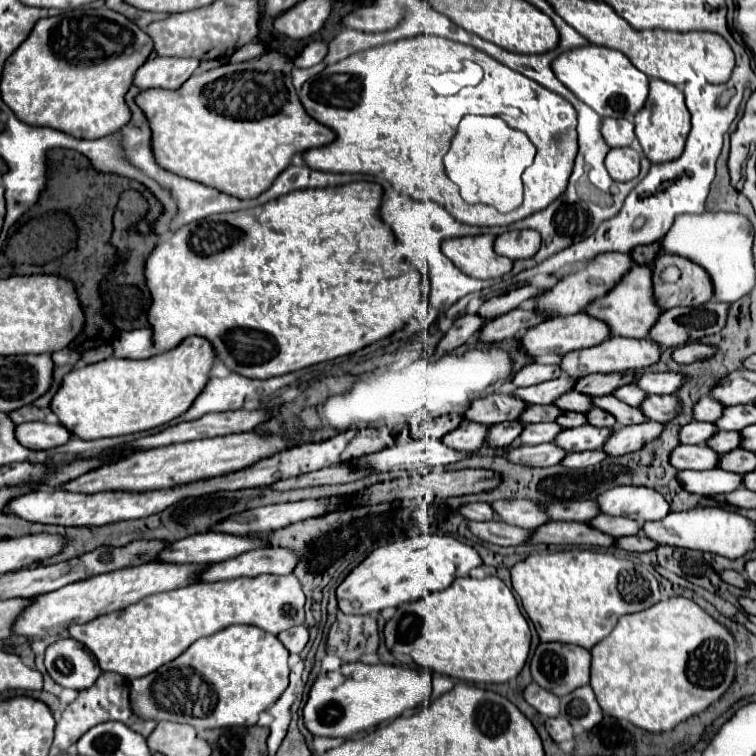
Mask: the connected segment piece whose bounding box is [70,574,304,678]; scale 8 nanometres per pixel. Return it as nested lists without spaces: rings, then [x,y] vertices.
[[[290,574],[290,576],[256,576],[254,580],[250,580],[250,578],[234,578],[234,580],[218,580],[218,582],[200,582],[200,584],[190,584],[190,586],[184,586],[184,588],[178,588],[178,590],[170,590],[170,592],[164,592],[164,594],[154,594],[154,596],[142,598],[140,602],[130,604],[128,608],[122,608],[122,610],[118,610],[118,612],[110,612],[110,614],[98,616],[96,620],[86,622],[86,624],[76,624],[76,626],[70,628],[70,636],[72,636],[74,640],[78,640],[80,644],[84,644],[84,646],[98,658],[98,666],[100,666],[102,670],[118,672],[118,674],[122,674],[122,676],[126,676],[126,678],[142,678],[142,676],[146,676],[146,674],[158,670],[162,664],[166,664],[166,662],[178,658],[178,656],[180,656],[190,644],[194,644],[198,638],[210,636],[210,634],[214,634],[214,632],[218,632],[218,630],[222,630],[222,628],[228,628],[228,626],[232,626],[232,624],[252,624],[252,626],[258,626],[258,628],[262,628],[262,630],[266,630],[266,632],[270,632],[270,634],[274,634],[274,636],[278,636],[282,630],[288,630],[288,628],[292,628],[292,626],[296,626],[296,624],[302,624],[302,622],[304,622],[304,592],[302,592],[302,586],[300,586],[300,582],[296,580],[296,576],[294,576],[294,574]]]

